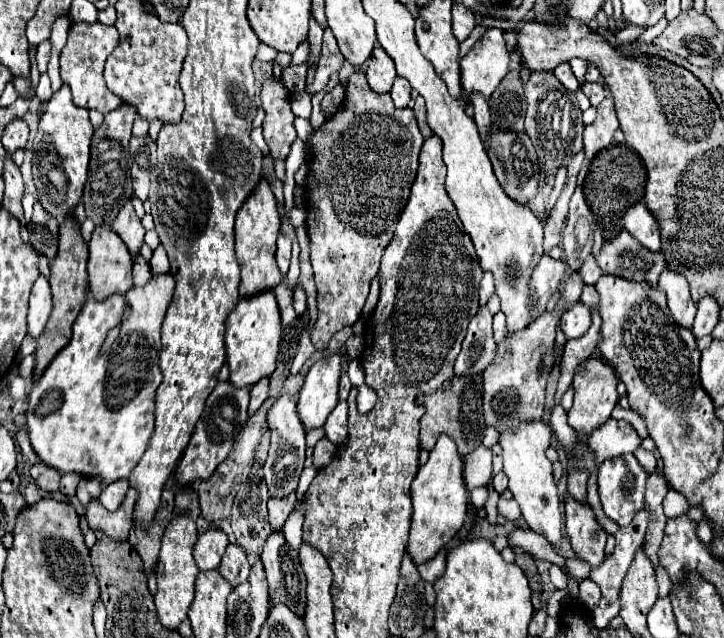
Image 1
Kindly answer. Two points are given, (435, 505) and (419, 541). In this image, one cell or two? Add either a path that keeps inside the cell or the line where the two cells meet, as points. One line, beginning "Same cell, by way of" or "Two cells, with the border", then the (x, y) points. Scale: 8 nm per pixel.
Same cell, by way of (434, 523)

